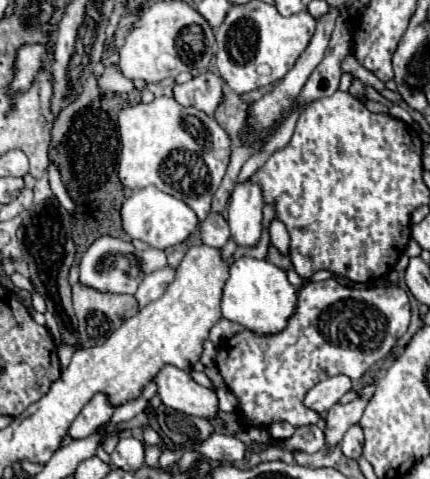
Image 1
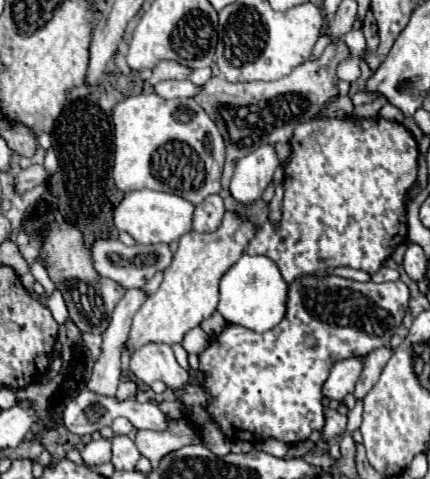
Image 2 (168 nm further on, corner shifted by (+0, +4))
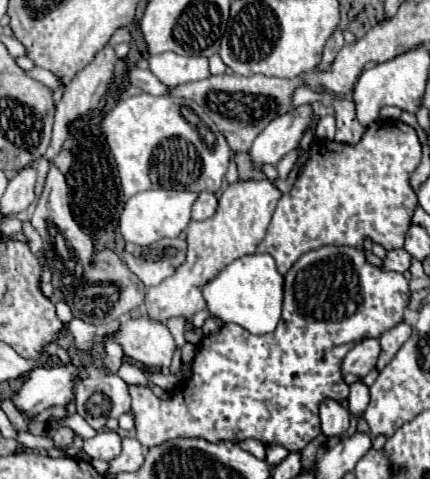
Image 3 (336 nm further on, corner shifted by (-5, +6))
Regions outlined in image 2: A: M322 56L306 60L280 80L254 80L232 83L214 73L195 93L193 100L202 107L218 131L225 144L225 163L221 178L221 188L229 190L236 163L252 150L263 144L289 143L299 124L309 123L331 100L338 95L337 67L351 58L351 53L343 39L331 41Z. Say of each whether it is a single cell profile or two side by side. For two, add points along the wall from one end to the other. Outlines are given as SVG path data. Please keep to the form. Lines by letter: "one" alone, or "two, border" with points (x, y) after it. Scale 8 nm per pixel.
A: one

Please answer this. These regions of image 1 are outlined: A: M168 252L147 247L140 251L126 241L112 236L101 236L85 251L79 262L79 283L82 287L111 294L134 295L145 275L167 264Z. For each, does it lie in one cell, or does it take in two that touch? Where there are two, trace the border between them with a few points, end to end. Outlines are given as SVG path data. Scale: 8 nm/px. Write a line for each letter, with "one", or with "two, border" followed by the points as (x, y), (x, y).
A: one

